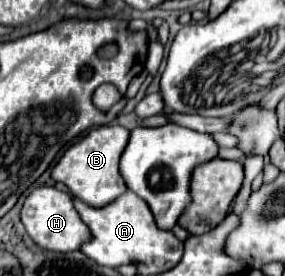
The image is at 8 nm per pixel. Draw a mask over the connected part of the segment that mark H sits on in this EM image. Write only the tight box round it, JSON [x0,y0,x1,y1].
[20,186,90,252]

